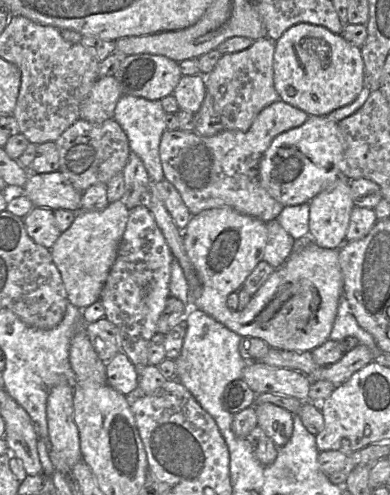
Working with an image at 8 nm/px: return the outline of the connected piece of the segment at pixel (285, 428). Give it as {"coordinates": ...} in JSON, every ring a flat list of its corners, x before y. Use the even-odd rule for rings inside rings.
{"coordinates":[[271,403,253,405,253,407,257,415,257,426,264,431,276,447,284,446,292,436,292,414]]}

